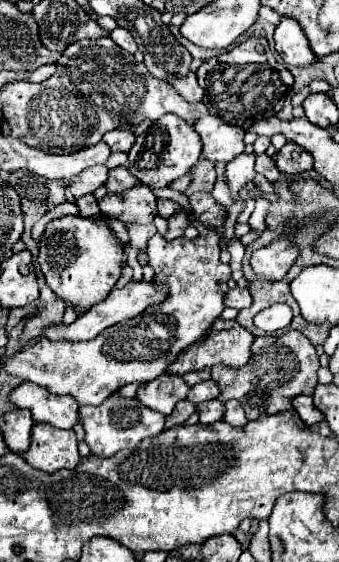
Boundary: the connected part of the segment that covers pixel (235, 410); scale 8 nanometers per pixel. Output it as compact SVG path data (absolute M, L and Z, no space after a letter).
M228 400L228 402L226 402L226 414L224 414L222 420L228 422L230 426L244 426L244 424L248 422L242 406L240 406L236 400Z

